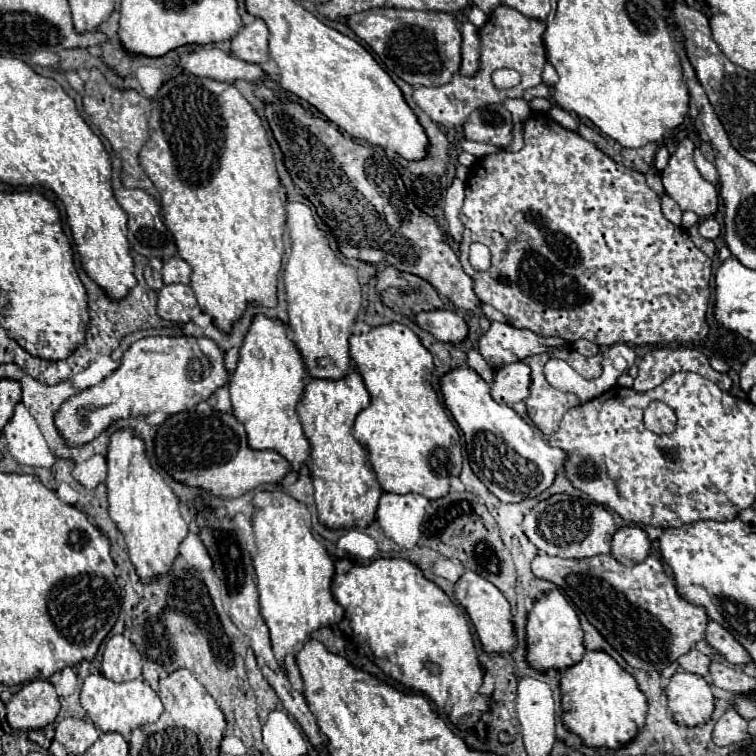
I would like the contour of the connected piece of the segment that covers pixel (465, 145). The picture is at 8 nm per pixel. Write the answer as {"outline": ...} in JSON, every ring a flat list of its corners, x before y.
{"outline":[[464,139,461,142,460,148,474,155,476,158,482,158,482,156,486,156,488,154,492,154,493,152,498,152,498,150,500,150,498,147,492,144,483,144,467,139]]}

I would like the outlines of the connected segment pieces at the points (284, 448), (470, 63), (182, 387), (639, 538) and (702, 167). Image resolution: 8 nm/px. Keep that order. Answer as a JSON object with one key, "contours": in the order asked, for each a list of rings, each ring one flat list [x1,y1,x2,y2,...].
{"contours":[[[258,314,240,348,238,368,230,378,234,416,244,424,248,444,254,450,274,450,290,462,290,472,300,472,308,462,310,442,304,436,296,406,304,396,306,368,294,342,286,336,286,324]],[[470,22,462,24,462,76,474,76,480,66,480,38,478,28]],[[152,336,134,342,122,356,120,366,106,376,100,384,86,388,54,416,54,424,62,438,70,446,82,446,104,432,112,422,148,416,152,412,178,414,202,400,208,400,228,380,224,368,224,354,210,338,186,338,186,336]],[[640,526,620,528,612,538,612,556,624,564,632,566,642,562,650,554,648,534]],[[696,148,696,150,694,150,694,162,696,162,696,168,700,170,700,174,702,174,708,182,712,182,712,184,716,184,716,182,718,182,718,172,716,172,714,164,710,164,710,162,702,156,700,148]]]}

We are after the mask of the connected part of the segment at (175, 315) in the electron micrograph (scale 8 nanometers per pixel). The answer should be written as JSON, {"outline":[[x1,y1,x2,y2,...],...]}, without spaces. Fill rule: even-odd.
{"outline":[[168,284,158,292,156,312,162,320,186,324,200,314,200,306,186,284]]}

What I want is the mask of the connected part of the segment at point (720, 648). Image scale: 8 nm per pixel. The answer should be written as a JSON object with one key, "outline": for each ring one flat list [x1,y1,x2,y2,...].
{"outline":[[708,622,708,628,706,628,706,642,720,654,724,656,730,664,748,664,752,662,750,654,746,652,744,646,740,646,734,636,724,630,720,624,716,622]]}

